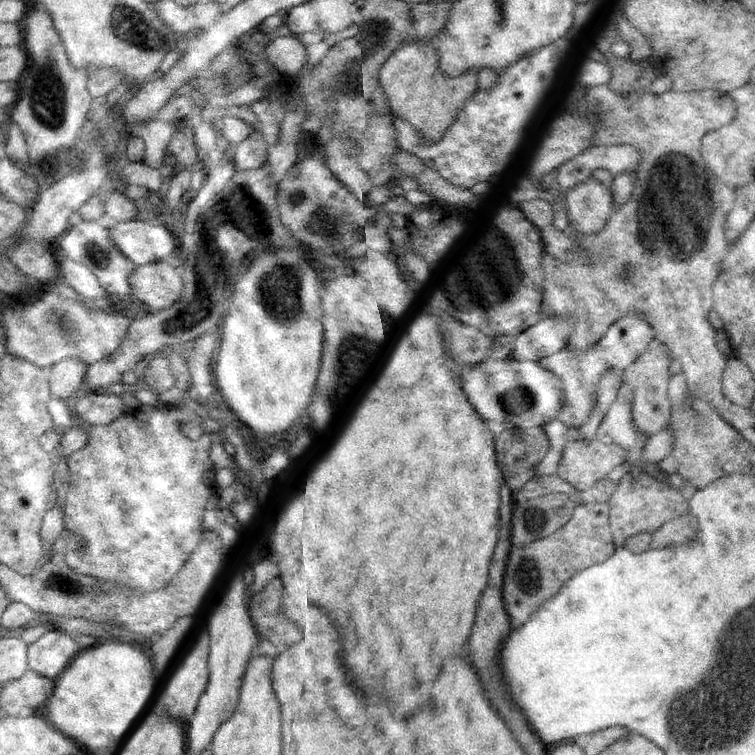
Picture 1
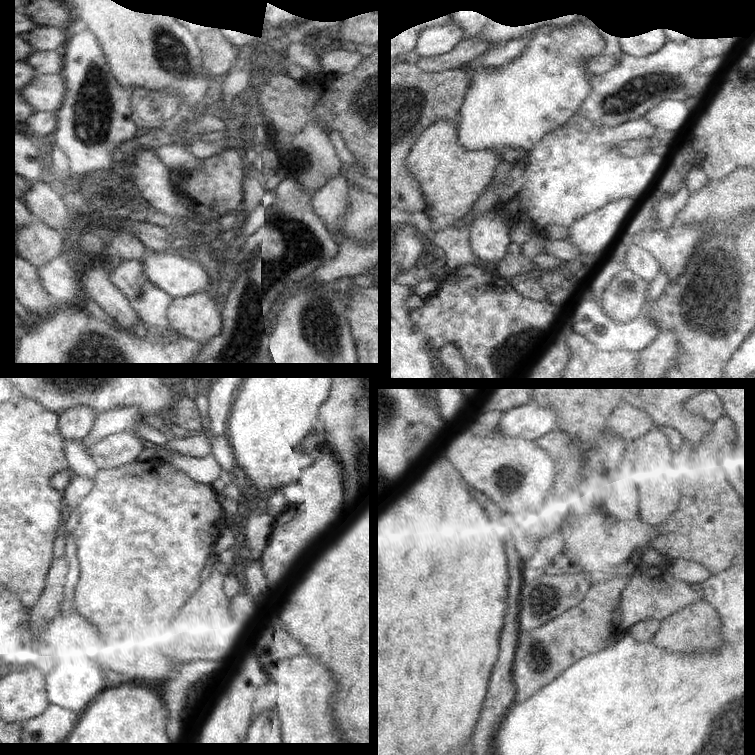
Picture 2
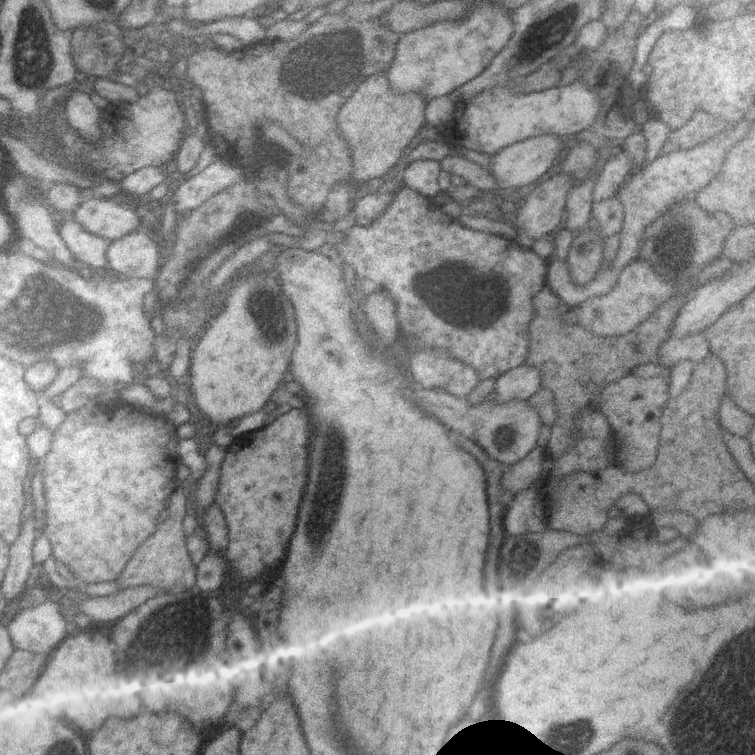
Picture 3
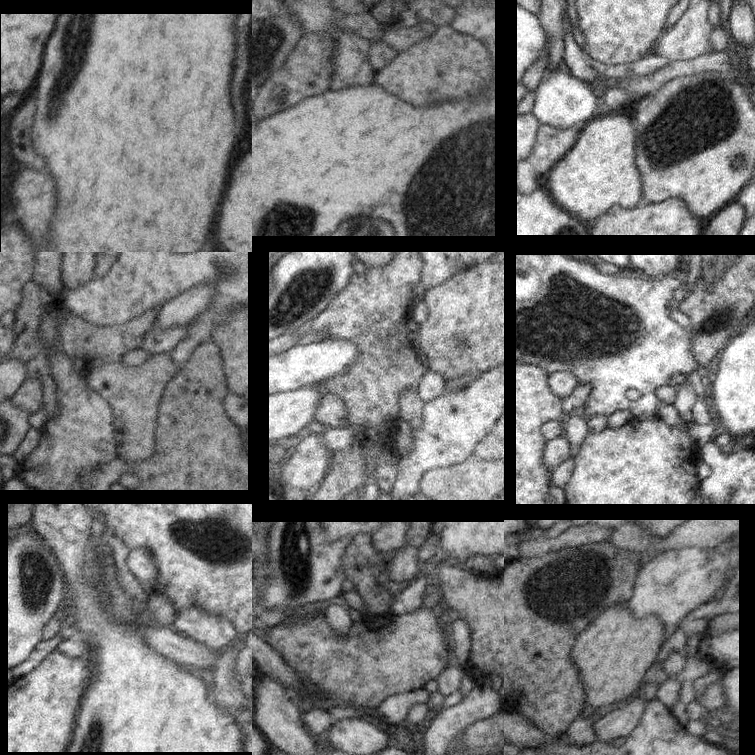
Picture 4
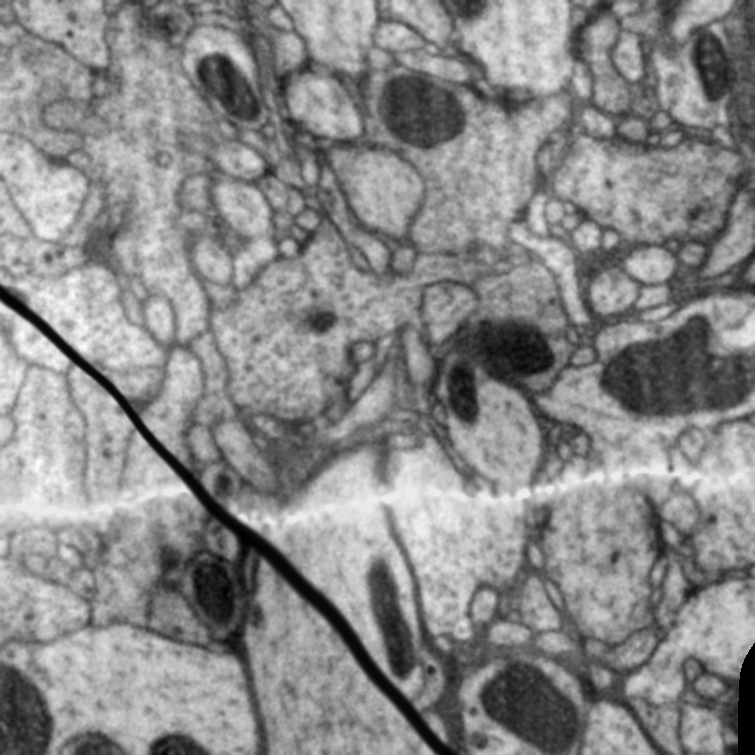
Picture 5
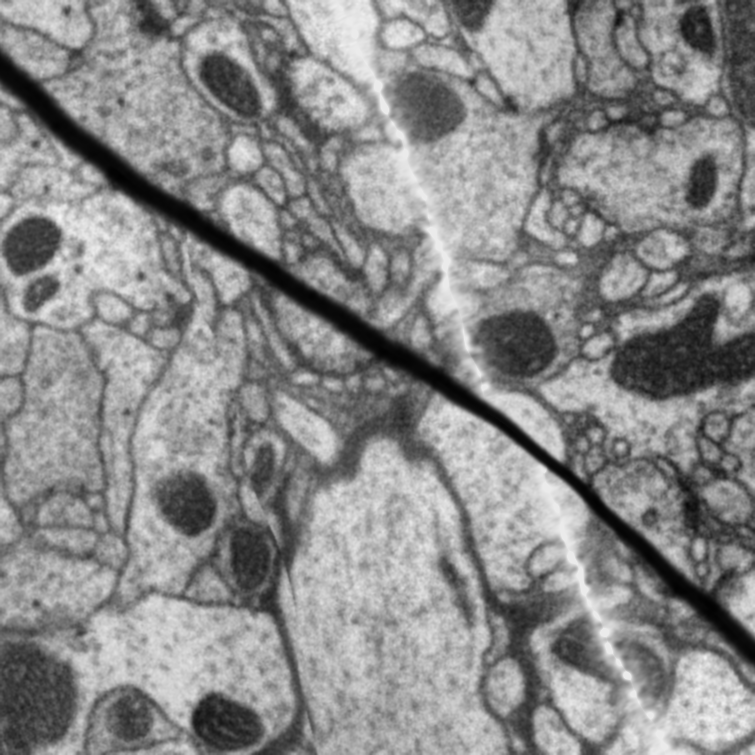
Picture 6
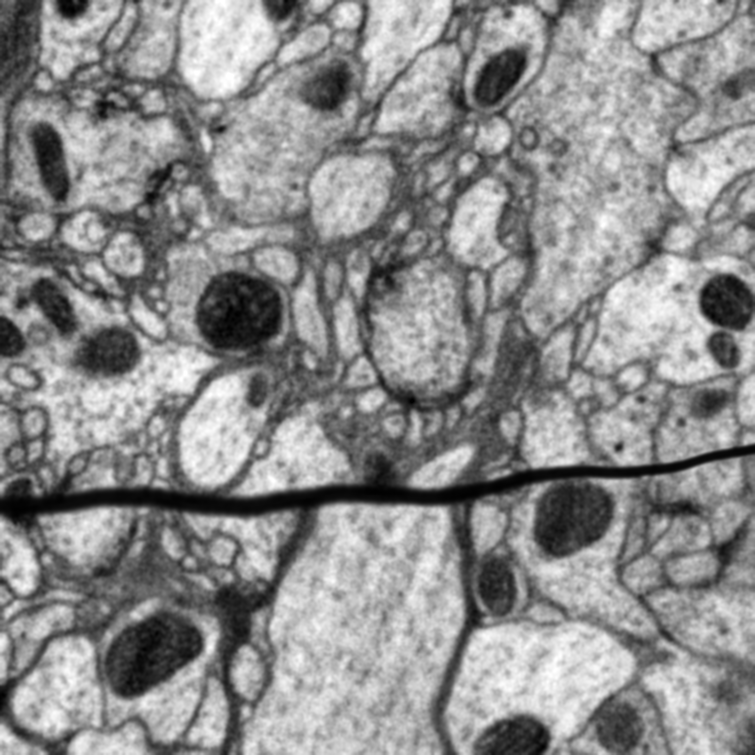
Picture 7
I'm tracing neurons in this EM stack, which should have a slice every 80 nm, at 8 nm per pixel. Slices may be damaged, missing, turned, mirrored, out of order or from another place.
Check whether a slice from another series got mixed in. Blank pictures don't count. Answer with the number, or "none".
none

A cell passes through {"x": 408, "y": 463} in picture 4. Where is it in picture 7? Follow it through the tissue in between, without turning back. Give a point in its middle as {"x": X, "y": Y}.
{"x": 696, "y": 175}

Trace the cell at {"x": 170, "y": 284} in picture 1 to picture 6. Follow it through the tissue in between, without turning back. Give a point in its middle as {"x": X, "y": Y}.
{"x": 624, "y": 276}

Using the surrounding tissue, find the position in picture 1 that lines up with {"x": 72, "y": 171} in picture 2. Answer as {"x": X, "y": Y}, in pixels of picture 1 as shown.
{"x": 28, "y": 142}

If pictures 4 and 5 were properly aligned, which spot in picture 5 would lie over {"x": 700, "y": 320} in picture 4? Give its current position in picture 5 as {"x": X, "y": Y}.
{"x": 555, "y": 363}

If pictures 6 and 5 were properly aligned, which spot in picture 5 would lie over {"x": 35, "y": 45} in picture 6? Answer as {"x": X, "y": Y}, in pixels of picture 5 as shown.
{"x": 62, "y": 63}

